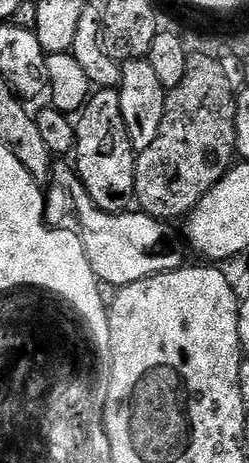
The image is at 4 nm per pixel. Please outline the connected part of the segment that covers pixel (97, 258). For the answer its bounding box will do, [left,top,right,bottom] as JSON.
[45,162,185,288]

